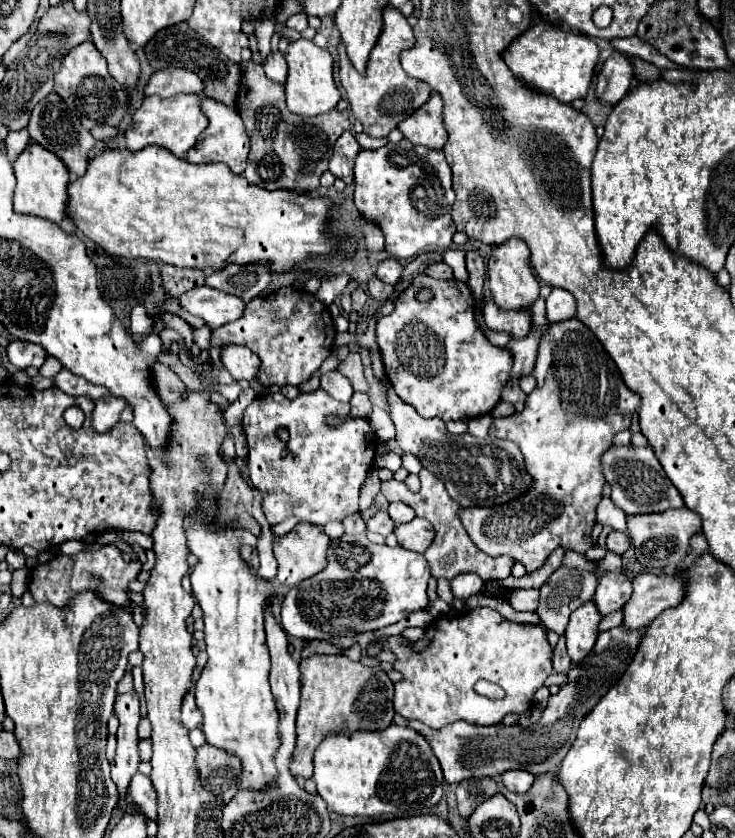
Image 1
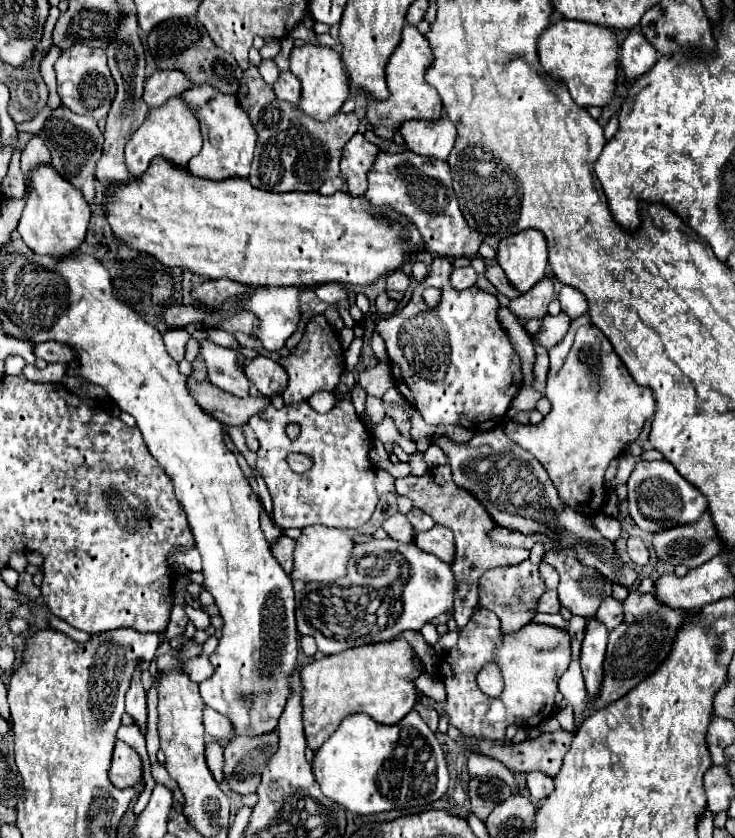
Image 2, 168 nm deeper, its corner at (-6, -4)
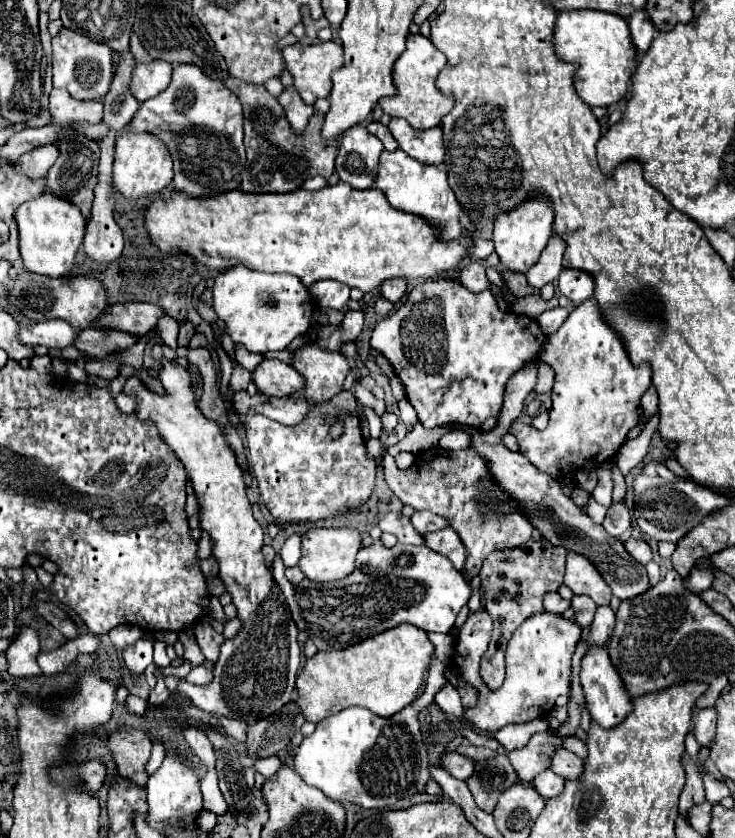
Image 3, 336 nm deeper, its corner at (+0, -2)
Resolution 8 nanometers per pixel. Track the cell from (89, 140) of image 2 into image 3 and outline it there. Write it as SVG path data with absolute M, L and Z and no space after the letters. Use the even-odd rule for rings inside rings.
M66 127L60 131L56 147L60 151L56 163L50 167L48 175L46 175L46 189L50 189L52 193L72 201L76 207L80 207L82 215L88 217L90 215L90 205L94 199L94 185L96 185L96 173L98 173L98 159L100 159L100 149L98 149L98 141L78 133L74 127Z

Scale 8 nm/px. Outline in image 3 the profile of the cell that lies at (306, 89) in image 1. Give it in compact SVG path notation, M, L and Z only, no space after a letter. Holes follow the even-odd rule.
M336 41L318 45L288 45L282 49L282 57L294 79L294 87L306 105L314 105L316 99L330 95L330 73L344 63L342 45Z

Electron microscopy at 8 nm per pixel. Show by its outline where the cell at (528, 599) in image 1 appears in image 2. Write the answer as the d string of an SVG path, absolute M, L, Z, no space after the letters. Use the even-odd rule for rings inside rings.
M546 591L538 601L538 611L540 613L558 613L560 611L558 593L556 591Z

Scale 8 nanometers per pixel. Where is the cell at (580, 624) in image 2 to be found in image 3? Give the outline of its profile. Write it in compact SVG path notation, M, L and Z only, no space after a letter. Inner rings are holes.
M574 597L574 599L572 599L572 609L574 609L572 621L584 629L584 635L582 635L582 641L584 641L584 639L586 639L586 629L588 629L590 623L592 623L596 605L594 605L594 601L590 601L588 597Z

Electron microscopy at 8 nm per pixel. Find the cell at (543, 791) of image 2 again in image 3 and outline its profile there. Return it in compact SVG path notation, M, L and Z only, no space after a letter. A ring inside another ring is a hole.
M546 769L546 771L542 771L542 773L538 773L538 775L534 777L532 785L534 785L534 789L536 789L544 799L552 799L552 797L556 797L556 795L562 791L564 779L558 777L556 773L550 773L550 769Z

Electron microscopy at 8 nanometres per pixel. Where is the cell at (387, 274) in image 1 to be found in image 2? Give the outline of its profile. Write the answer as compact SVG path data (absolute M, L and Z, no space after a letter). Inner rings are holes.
M392 271L388 277L386 277L386 289L388 291L400 291L400 293L404 293L406 289L408 289L408 285L410 285L410 279L408 279L408 275L404 273L404 271Z

